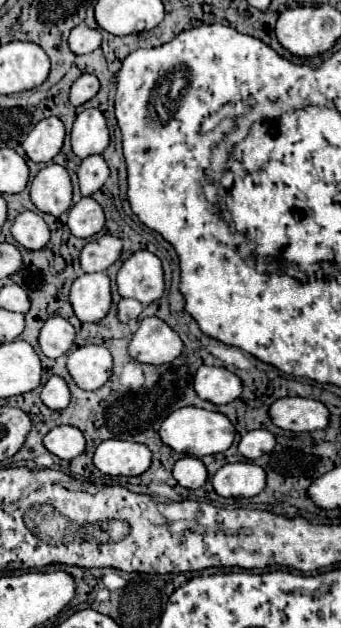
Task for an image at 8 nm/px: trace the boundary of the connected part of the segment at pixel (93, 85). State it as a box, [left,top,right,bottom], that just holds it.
[69,75,99,105]

